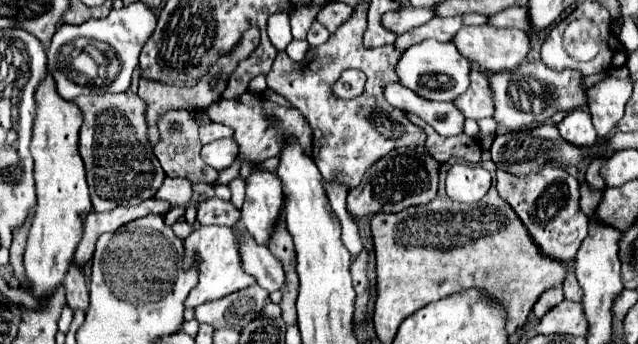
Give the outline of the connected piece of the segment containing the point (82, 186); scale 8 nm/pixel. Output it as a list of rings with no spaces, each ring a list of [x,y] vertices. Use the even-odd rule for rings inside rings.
[[[48,75],[36,89],[36,119],[32,129],[30,151],[34,157],[36,179],[36,211],[28,233],[28,245],[24,253],[26,277],[32,285],[32,295],[42,299],[56,285],[64,281],[68,263],[74,257],[76,245],[82,237],[84,217],[92,211],[84,163],[78,153],[78,129],[82,125],[82,113],[72,101],[58,97],[54,79]]]

